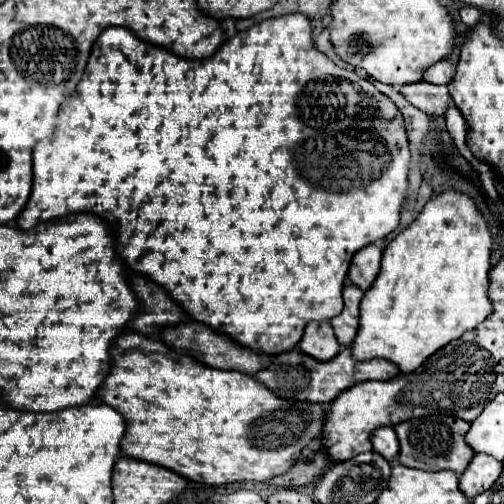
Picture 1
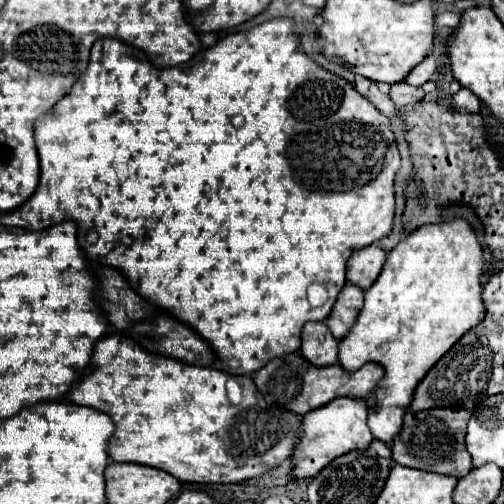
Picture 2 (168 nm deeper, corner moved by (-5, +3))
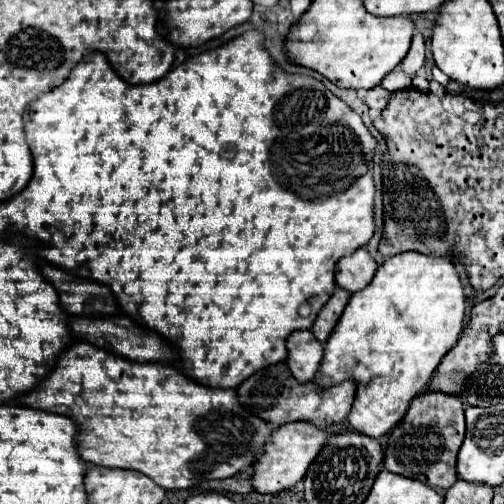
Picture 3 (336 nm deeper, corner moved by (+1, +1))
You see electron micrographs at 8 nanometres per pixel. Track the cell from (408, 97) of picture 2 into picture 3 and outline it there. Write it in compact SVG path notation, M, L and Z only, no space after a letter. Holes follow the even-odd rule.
M375 86L373 90L369 90L363 98L363 102L369 106L369 108L375 108L375 110L383 110L387 106L387 100L389 100L389 92L381 86Z

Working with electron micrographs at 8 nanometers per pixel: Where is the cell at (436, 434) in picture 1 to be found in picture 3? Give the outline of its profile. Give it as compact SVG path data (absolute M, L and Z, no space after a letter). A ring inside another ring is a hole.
M425 392L417 396L401 424L391 432L385 450L385 468L393 474L415 478L439 492L449 490L457 482L455 460L465 438L463 402L443 392Z

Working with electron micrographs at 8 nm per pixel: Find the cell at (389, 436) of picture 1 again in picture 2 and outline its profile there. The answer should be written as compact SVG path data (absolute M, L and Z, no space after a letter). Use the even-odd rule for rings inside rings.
M451 218L437 224L425 224L401 240L389 254L387 262L371 288L365 290L365 304L349 334L339 342L339 364L343 368L361 368L367 362L377 362L385 368L385 378L373 390L375 406L369 410L371 434L391 446L395 434L401 430L405 406L411 402L417 382L427 370L473 326L485 318L483 302L483 248L477 232L465 218Z

